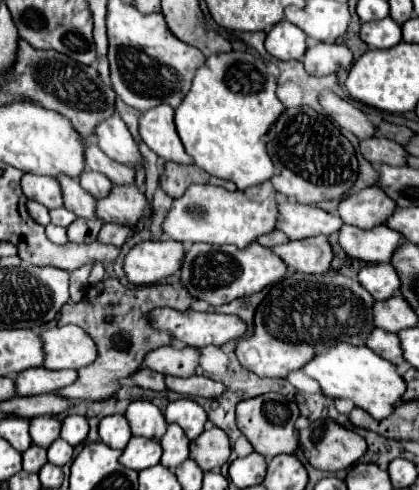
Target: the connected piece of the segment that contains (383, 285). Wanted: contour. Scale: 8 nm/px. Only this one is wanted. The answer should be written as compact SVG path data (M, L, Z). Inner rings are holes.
M378 263L378 265L366 265L360 269L358 279L362 287L366 287L374 299L386 299L398 293L400 279L398 273L390 263Z

